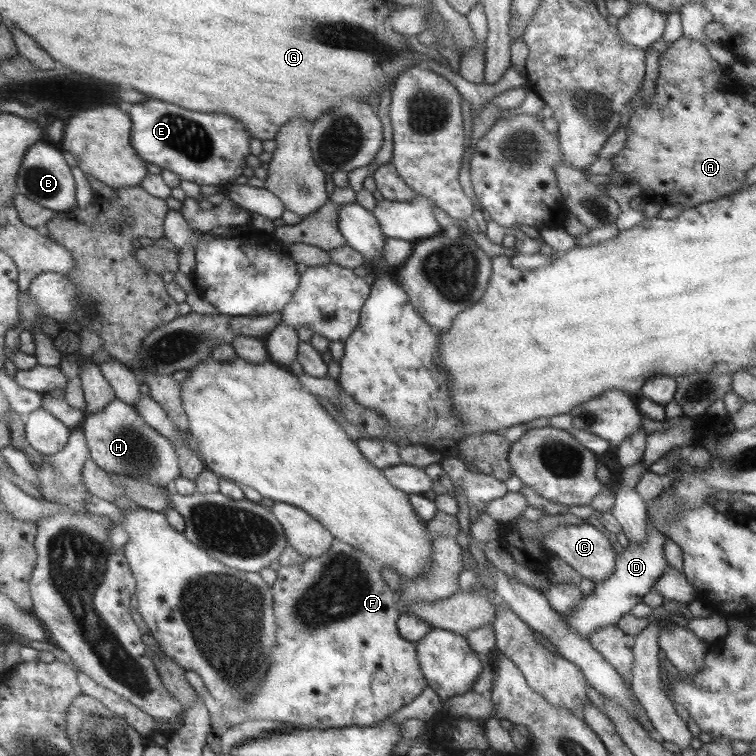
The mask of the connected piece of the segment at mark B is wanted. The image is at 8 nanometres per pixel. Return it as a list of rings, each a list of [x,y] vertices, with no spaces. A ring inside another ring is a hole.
[[[41,141],[35,142],[27,148],[17,172],[14,194],[23,195],[39,204],[39,206],[55,212],[68,211],[75,205],[74,178],[71,175],[69,166],[63,159],[62,150],[57,148],[57,144],[49,146],[49,144]]]

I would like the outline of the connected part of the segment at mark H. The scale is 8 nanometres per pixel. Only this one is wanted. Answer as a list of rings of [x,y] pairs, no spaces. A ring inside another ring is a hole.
[[[119,399],[109,402],[105,408],[97,413],[86,414],[85,420],[81,424],[81,430],[90,452],[89,458],[106,473],[127,475],[127,477],[133,477],[145,483],[170,487],[172,480],[179,477],[177,454],[175,454],[172,443],[152,430],[140,417],[131,405],[127,405]]]

